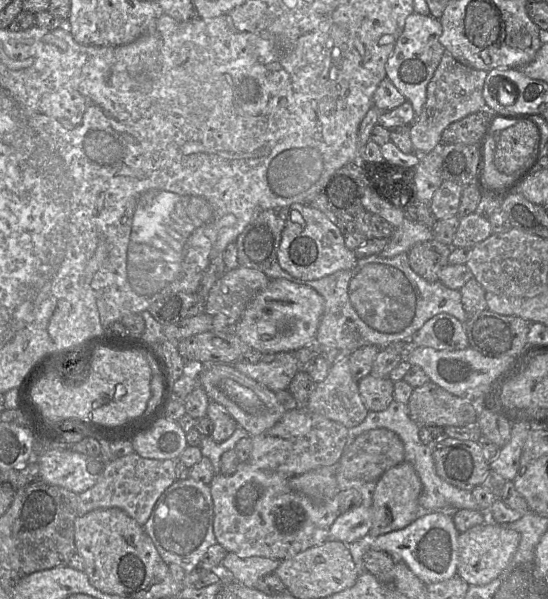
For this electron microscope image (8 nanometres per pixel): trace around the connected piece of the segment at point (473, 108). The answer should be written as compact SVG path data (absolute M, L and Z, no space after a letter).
M445 50L427 86L427 100L419 117L411 125L411 141L415 152L430 152L441 143L442 132L469 114L487 110L483 87L488 71L477 70L457 61Z

